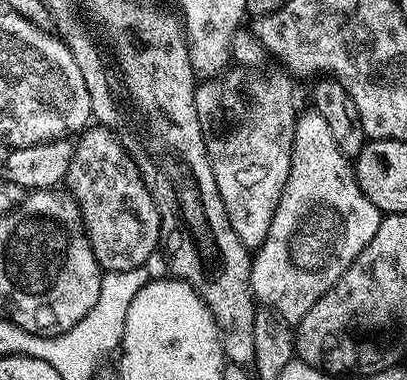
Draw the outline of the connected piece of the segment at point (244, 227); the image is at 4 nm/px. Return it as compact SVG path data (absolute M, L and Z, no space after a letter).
M234 67L225 75L203 80L194 90L196 119L204 135L204 147L210 160L212 175L216 179L216 187L220 191L220 199L224 203L224 211L228 215L228 223L232 223L232 231L236 231L240 243L244 243L244 247L251 251L257 251L264 243L264 239L268 239L268 227L272 227L272 215L288 183L296 120L293 105L295 82L286 75L262 76L266 75Z

